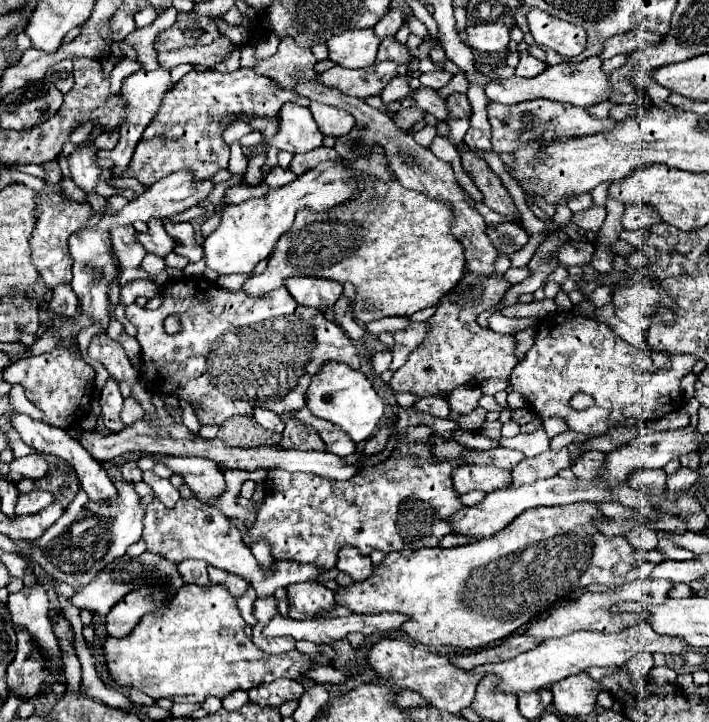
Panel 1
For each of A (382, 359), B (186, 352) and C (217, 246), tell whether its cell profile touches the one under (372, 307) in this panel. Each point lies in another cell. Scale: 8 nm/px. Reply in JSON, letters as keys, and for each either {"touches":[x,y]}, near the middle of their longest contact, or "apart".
{"A":"apart","B":{"touches":[260,295]},"C":{"touches":[315,211]}}

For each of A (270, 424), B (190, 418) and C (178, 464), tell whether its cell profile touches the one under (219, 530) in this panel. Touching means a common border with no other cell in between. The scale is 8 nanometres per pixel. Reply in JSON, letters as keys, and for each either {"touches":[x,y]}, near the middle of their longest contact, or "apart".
{"A":"apart","B":"apart","C":{"touches":[200,501]}}

